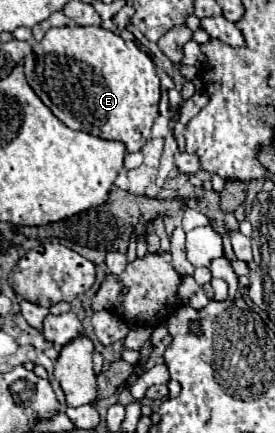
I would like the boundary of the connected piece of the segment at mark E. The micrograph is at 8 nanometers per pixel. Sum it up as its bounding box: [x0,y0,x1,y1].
[41,27,159,151]

